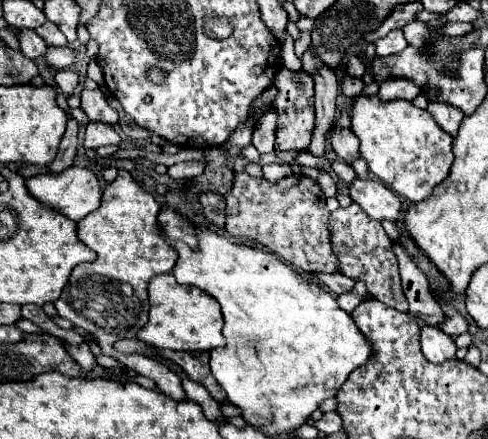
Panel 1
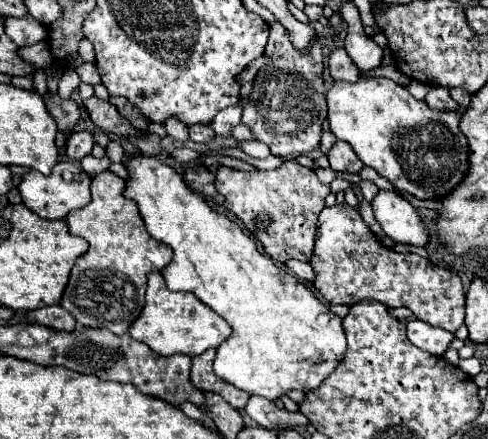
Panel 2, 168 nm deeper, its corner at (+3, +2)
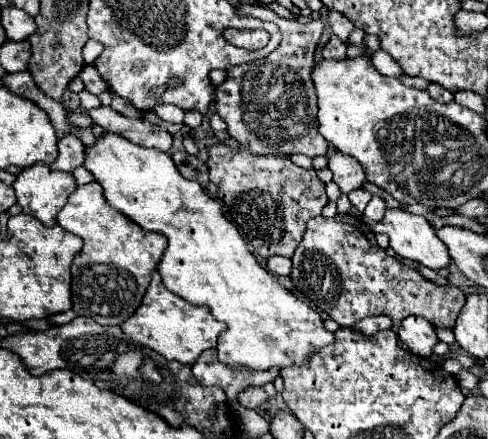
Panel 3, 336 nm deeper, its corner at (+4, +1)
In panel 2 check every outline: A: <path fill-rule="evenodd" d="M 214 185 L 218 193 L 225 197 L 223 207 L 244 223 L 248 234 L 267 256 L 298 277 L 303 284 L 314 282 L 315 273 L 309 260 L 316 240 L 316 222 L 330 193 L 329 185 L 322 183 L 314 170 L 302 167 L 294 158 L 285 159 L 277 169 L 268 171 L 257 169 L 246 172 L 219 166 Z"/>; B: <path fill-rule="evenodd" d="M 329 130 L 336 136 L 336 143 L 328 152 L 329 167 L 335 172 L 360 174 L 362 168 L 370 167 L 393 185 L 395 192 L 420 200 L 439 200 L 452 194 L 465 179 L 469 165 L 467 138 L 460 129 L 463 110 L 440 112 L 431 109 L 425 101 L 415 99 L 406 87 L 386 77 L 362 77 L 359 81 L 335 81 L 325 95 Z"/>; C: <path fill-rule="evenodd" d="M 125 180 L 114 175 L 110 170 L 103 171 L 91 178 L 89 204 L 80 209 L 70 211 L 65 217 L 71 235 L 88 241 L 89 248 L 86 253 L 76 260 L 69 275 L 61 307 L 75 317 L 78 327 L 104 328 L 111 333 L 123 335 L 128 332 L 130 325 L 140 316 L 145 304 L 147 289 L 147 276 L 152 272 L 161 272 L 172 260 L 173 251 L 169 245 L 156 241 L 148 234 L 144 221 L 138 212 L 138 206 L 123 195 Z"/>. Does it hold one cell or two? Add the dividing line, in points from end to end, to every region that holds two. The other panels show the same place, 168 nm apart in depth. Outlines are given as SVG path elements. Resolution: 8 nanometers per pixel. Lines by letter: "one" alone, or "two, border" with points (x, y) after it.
A: two, border (308, 262), (297, 258), (289, 258), (281, 264)
B: two, border (338, 140), (344, 140), (364, 165)
C: one

